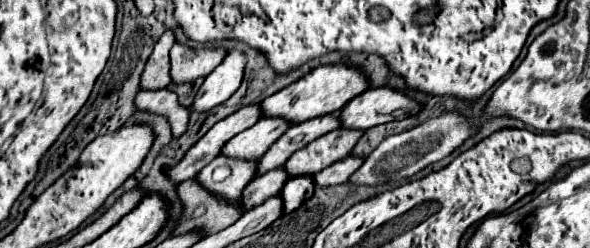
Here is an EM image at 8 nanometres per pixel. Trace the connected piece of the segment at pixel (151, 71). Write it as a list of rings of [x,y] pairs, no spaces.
[[[168,29],[156,43],[146,69],[142,73],[142,89],[164,89],[170,79],[170,59],[168,51],[174,45],[174,31]]]

